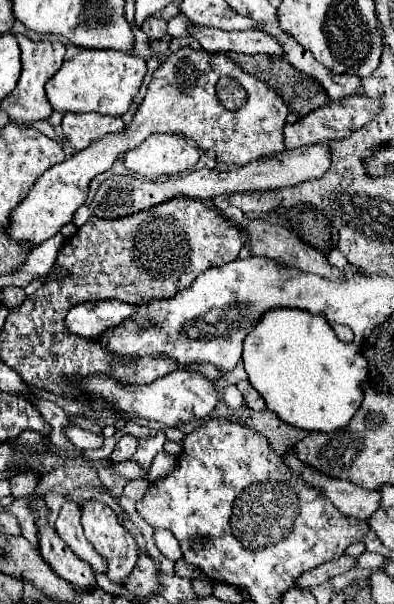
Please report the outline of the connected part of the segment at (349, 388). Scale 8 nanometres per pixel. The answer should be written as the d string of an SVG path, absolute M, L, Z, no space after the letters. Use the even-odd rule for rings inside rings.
M272 309L250 331L244 341L242 361L250 385L264 397L266 407L284 423L304 431L336 431L348 425L350 417L364 401L360 385L366 381L368 363L360 355L356 343L342 343L332 331L330 323L320 315L310 315L300 309Z

